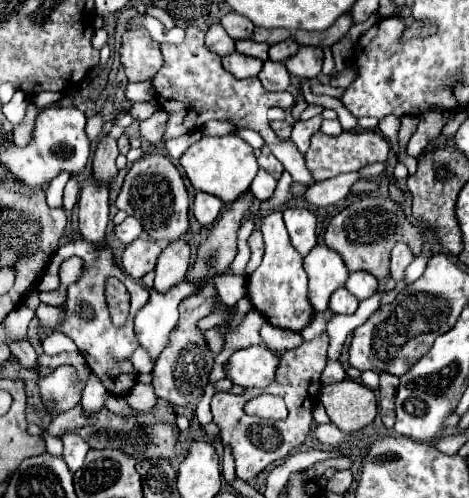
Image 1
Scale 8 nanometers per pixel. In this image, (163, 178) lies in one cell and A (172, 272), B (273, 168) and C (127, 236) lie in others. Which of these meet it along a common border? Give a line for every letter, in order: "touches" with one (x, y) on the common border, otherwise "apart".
A: touches (173, 239)
B: apart
C: touches (137, 219)

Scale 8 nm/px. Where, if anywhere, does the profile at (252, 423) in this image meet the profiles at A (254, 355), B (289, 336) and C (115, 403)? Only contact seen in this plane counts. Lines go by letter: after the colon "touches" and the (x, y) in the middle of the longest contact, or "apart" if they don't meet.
A: touches (269, 383)
B: touches (292, 348)
C: apart

